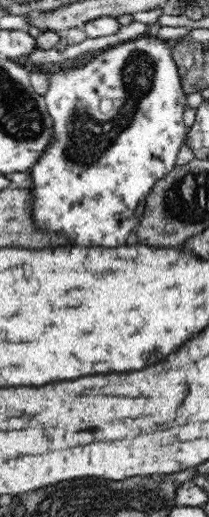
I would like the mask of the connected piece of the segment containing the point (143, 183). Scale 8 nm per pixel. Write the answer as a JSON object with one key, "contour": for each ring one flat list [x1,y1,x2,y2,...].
{"contour":[[149,33,104,49,103,52,100,52,81,68,50,72,48,90,44,96,48,113,52,118,53,135,50,144,41,154,41,157,27,171,30,178,32,178,33,184,30,187,31,191,33,191,32,222,40,232,64,236,67,245,109,248,125,245,126,238,132,233,139,221,138,217,136,217,136,208,145,202,148,193,154,188,157,181,175,169,178,151,180,151,180,147,185,143,185,138,187,137,187,133,185,133,186,125,182,121,182,111,186,107,187,95,182,90,180,74,178,74,178,67,172,58,171,48,171,43,157,38,153,33]]}

